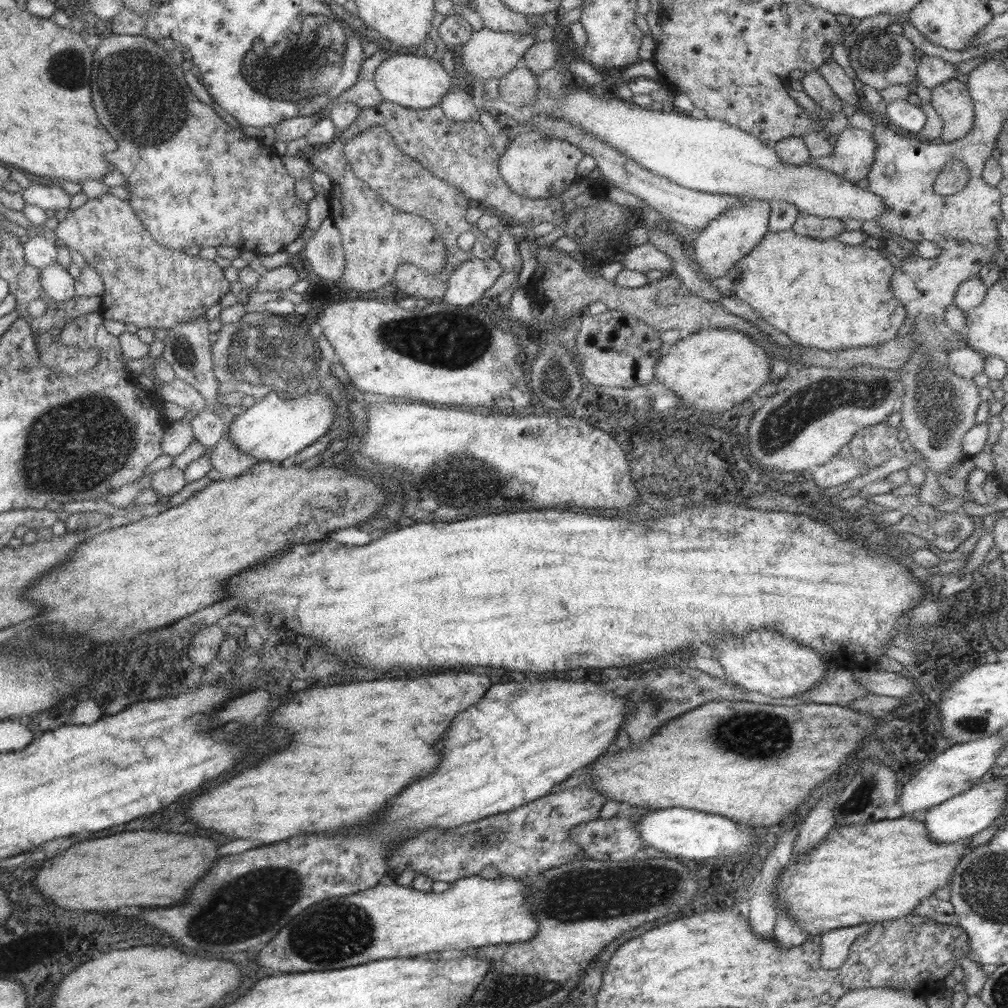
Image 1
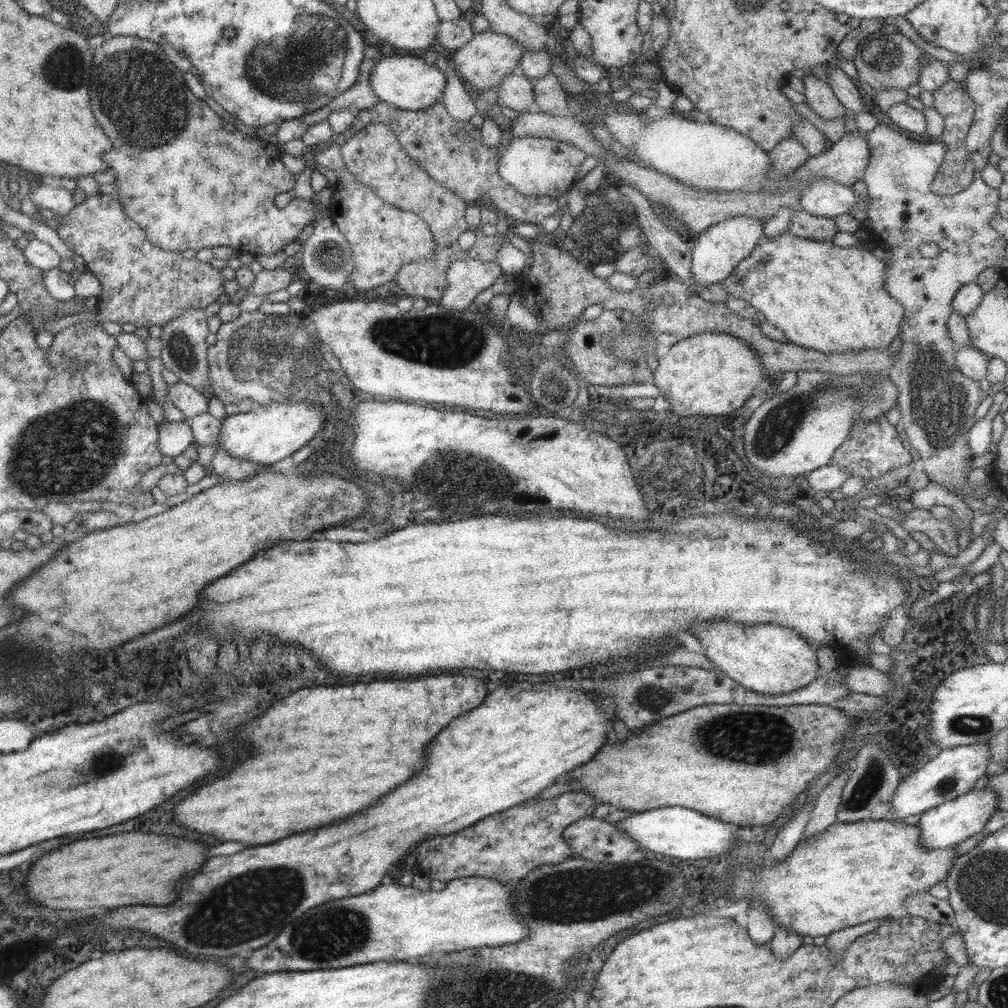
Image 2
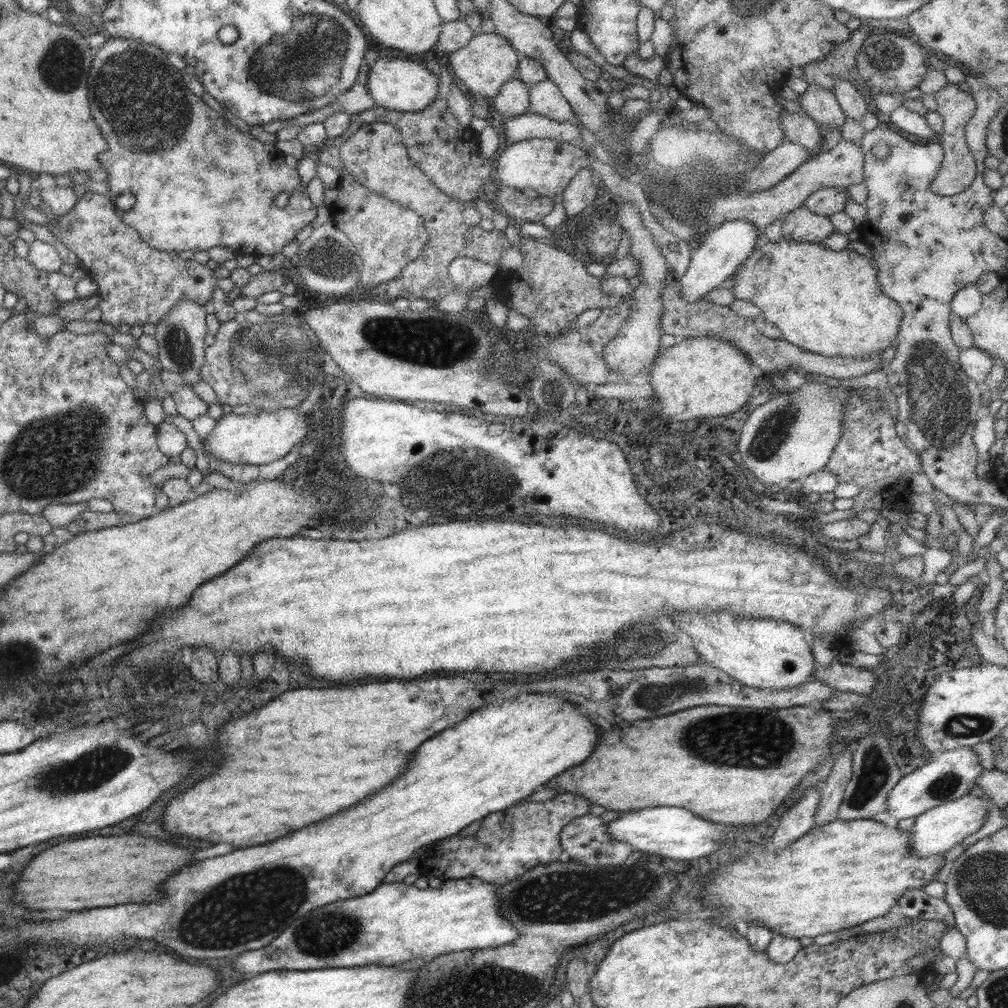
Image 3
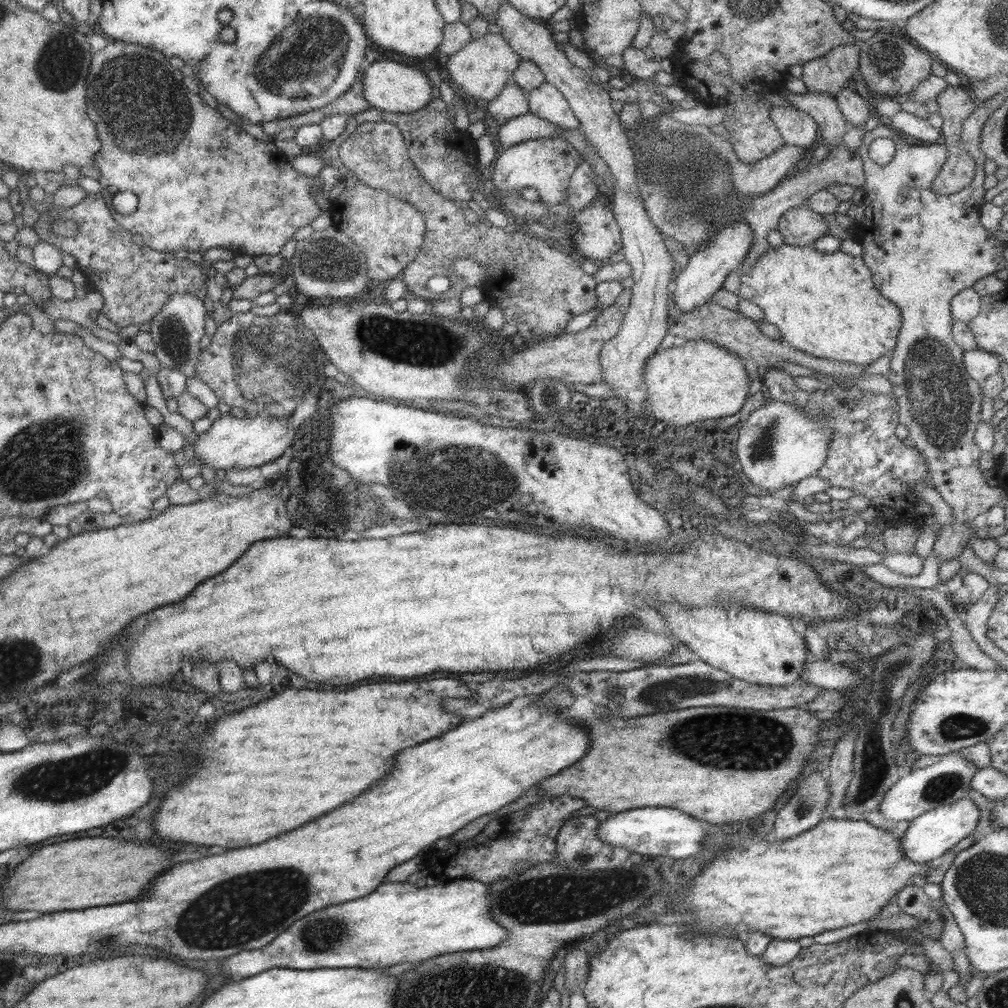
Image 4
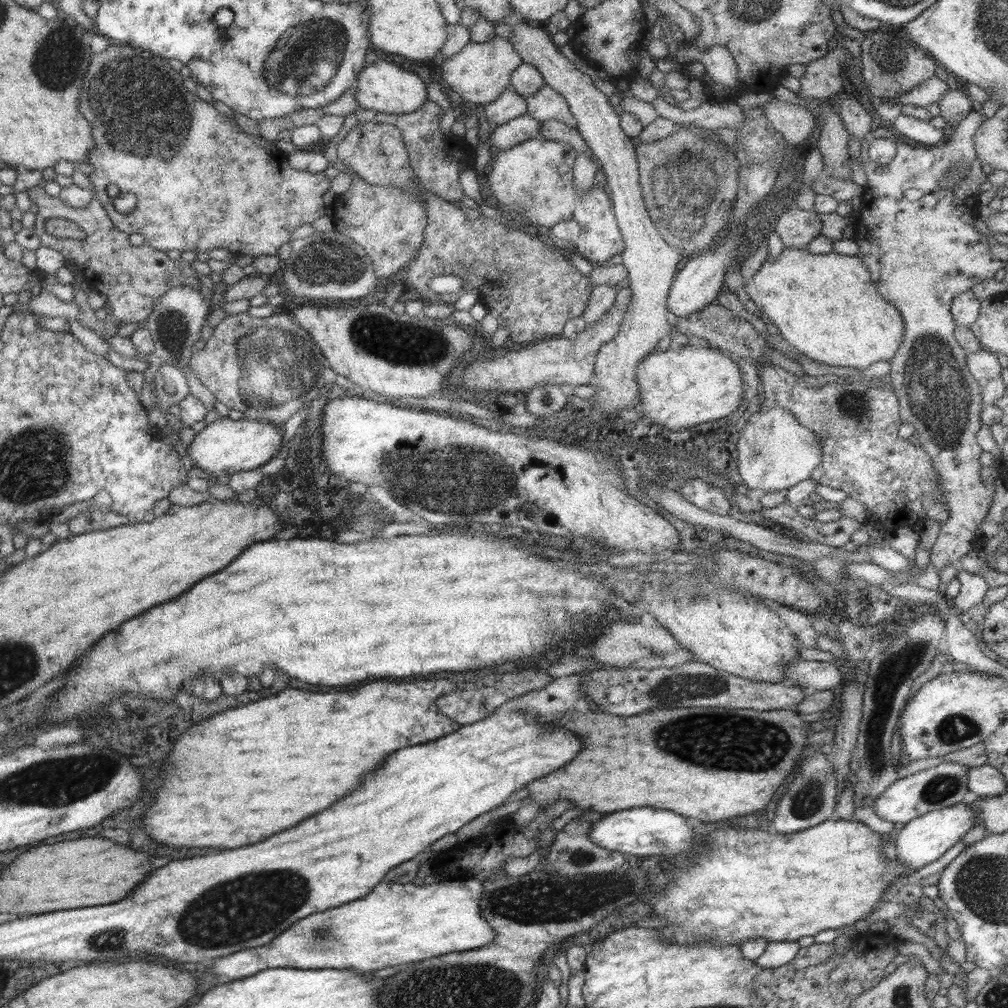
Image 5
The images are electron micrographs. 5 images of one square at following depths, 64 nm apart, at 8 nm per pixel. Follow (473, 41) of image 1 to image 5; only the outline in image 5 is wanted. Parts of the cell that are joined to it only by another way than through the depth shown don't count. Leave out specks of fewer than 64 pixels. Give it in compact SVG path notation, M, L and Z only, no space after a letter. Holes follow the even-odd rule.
M494 37L488 42L470 41L458 54L446 58L442 64L444 90L454 91L469 103L487 105L494 102L502 91L510 89L510 76L523 64L522 57L508 38Z

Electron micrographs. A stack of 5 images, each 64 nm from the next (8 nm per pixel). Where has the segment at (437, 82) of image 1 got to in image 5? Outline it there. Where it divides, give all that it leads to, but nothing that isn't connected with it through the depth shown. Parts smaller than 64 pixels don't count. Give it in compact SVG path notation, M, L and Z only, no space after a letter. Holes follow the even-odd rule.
M377 60L373 65L364 67L357 81L354 97L360 103L360 108L376 110L381 113L408 114L418 110L428 101L432 92L426 87L424 80L416 72L408 72L394 62Z

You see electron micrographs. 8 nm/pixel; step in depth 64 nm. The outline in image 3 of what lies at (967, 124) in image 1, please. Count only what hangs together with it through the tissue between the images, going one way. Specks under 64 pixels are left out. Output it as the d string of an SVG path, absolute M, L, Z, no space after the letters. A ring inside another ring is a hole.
M948 83L935 94L935 99L936 111L944 118L943 131L938 140L945 150L945 155L942 158L940 170L937 171L936 178L929 188L940 196L952 196L964 192L973 183L977 174L977 162L968 148L965 137L966 124L974 116L977 106L975 98L962 90L958 83Z

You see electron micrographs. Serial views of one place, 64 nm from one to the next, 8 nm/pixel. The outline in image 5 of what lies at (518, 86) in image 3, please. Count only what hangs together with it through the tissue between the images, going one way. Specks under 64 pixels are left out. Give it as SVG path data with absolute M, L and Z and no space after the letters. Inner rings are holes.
M508 89L491 103L485 105L486 118L492 126L504 124L516 117L526 115L527 102L518 92Z

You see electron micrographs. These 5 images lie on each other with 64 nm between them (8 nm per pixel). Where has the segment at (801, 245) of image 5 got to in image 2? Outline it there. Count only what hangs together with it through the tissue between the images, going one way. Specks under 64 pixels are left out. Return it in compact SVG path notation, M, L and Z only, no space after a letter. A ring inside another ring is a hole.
M799 209L792 216L786 231L790 231L794 236L800 238L819 241L830 241L838 234L834 218L814 216L814 214L806 212L806 210Z

